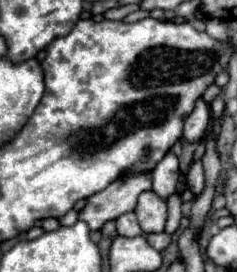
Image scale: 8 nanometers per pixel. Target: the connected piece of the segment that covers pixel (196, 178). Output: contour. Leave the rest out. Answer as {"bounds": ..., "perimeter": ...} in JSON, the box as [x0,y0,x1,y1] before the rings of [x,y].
{"bounds":[186,160,204,196],"perimeter":[[[196,160],[192,162],[188,174],[186,174],[186,182],[188,182],[188,188],[198,196],[202,190],[204,190],[204,170],[202,170],[202,162]]]}

